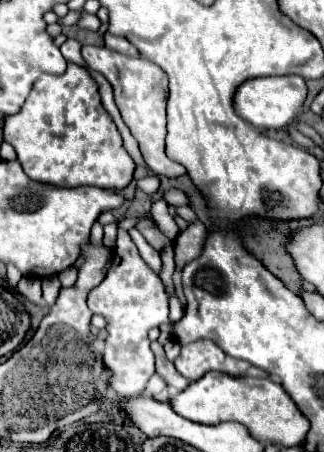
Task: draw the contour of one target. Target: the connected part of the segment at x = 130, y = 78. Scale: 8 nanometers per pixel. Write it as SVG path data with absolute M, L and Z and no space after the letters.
M82 46L82 58L86 60L90 70L98 70L106 76L106 80L114 88L114 100L122 114L122 120L130 128L132 136L138 140L140 152L146 164L162 176L176 178L182 176L182 164L170 160L164 152L164 138L166 138L166 100L168 100L168 76L162 68L152 64L146 58L128 58L106 46Z

